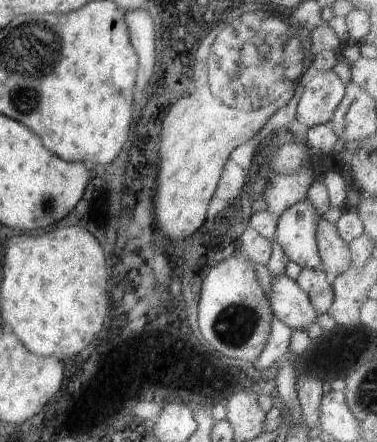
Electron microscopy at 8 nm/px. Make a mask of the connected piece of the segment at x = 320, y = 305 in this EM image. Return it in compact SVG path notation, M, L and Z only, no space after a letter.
M302 268L295 279L295 283L307 293L317 315L327 313L333 303L333 287L330 279L330 275L319 271L318 268Z

